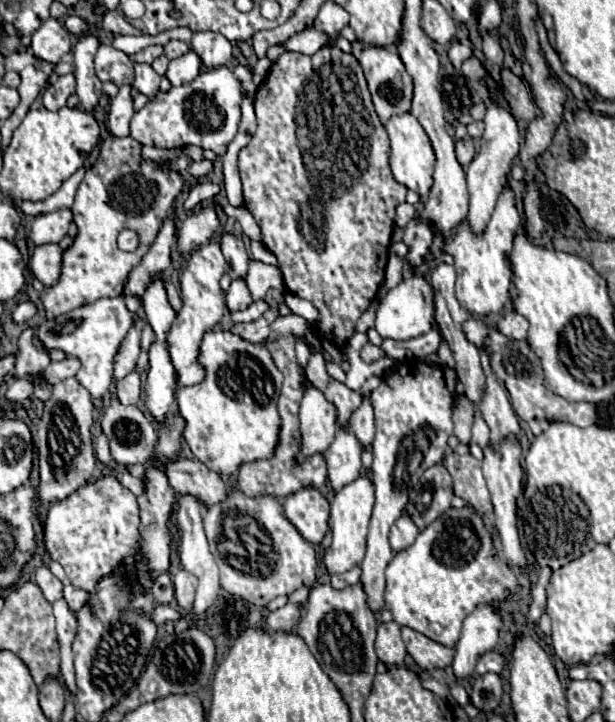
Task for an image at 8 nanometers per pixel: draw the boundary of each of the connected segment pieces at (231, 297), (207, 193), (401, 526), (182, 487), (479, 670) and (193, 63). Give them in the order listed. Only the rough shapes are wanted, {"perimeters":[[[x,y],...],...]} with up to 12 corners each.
{"perimeters":[[[232,280],[226,292],[230,314],[252,304],[244,280]],[[197,184],[190,190],[184,209],[202,202],[214,202],[219,185]],[[408,514],[390,528],[394,552],[410,546],[418,528]],[[194,458],[166,468],[176,494],[190,494],[204,506],[224,502],[222,476]],[[486,652],[476,674],[500,674],[506,658],[500,652]],[[190,50],[168,64],[166,78],[172,86],[192,82],[202,62]]]}

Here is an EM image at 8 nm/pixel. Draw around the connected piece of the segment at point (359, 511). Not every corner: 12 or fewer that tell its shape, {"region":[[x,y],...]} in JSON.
{"region":[[366,474],[344,486],[330,508],[330,574],[358,566],[374,486]]}

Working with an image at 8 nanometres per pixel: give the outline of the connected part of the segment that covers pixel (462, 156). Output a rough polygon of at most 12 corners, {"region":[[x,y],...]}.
{"region":[[470,136],[456,142],[456,160],[468,166],[476,148]]}

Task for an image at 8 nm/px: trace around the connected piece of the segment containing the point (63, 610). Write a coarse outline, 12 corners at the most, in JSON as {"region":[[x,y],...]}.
{"region":[[64,598],[54,604],[60,640],[60,670],[66,688],[76,694],[72,642],[76,616]]}

